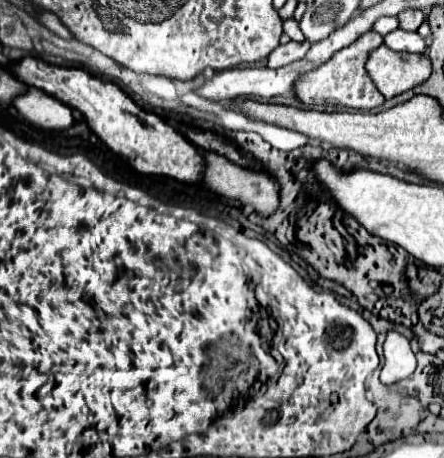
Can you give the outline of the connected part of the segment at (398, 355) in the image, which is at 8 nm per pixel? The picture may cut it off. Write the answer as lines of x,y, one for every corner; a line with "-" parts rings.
388,332
384,342
384,366
380,372
382,384
394,384
408,378
416,368
416,356
410,350
410,342
398,334

